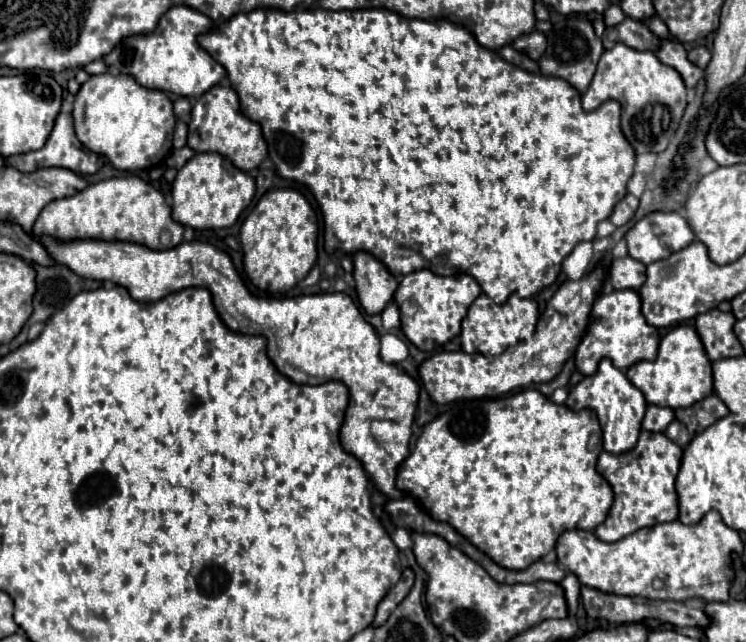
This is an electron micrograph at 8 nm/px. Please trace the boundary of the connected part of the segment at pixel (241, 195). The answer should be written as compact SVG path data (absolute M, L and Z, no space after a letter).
M197 153L179 169L179 173L173 181L171 195L173 195L173 219L177 223L193 227L197 231L223 229L223 227L231 227L239 219L239 215L249 207L249 203L255 195L255 181L253 181L253 177L249 177L247 173L237 169L233 163L227 163L225 157L221 157L219 153Z

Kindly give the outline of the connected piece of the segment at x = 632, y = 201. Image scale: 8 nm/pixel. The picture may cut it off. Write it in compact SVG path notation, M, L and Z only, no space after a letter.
M625 195L625 197L615 205L615 209L613 209L609 221L611 221L615 227L625 225L625 223L635 215L637 205L639 205L639 199L637 199L637 197L633 197L633 195Z

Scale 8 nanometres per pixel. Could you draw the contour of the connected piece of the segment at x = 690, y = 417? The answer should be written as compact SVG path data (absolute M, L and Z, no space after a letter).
M711 393L709 397L693 403L691 407L675 409L677 421L681 421L691 435L705 431L709 425L723 419L727 413L729 413L727 405L715 393Z

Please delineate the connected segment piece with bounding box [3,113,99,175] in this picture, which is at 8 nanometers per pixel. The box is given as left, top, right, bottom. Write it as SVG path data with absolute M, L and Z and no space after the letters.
M59 113L59 117L55 119L55 127L53 127L53 131L51 131L45 147L41 147L39 151L29 151L29 153L7 157L3 161L5 161L5 167L15 167L15 169L19 169L23 173L33 173L33 171L47 169L47 167L65 167L65 169L71 169L71 171L81 173L81 175L91 175L91 173L95 173L99 169L99 157L93 151L89 151L75 137L73 119L71 119L71 115L65 115L65 113Z

